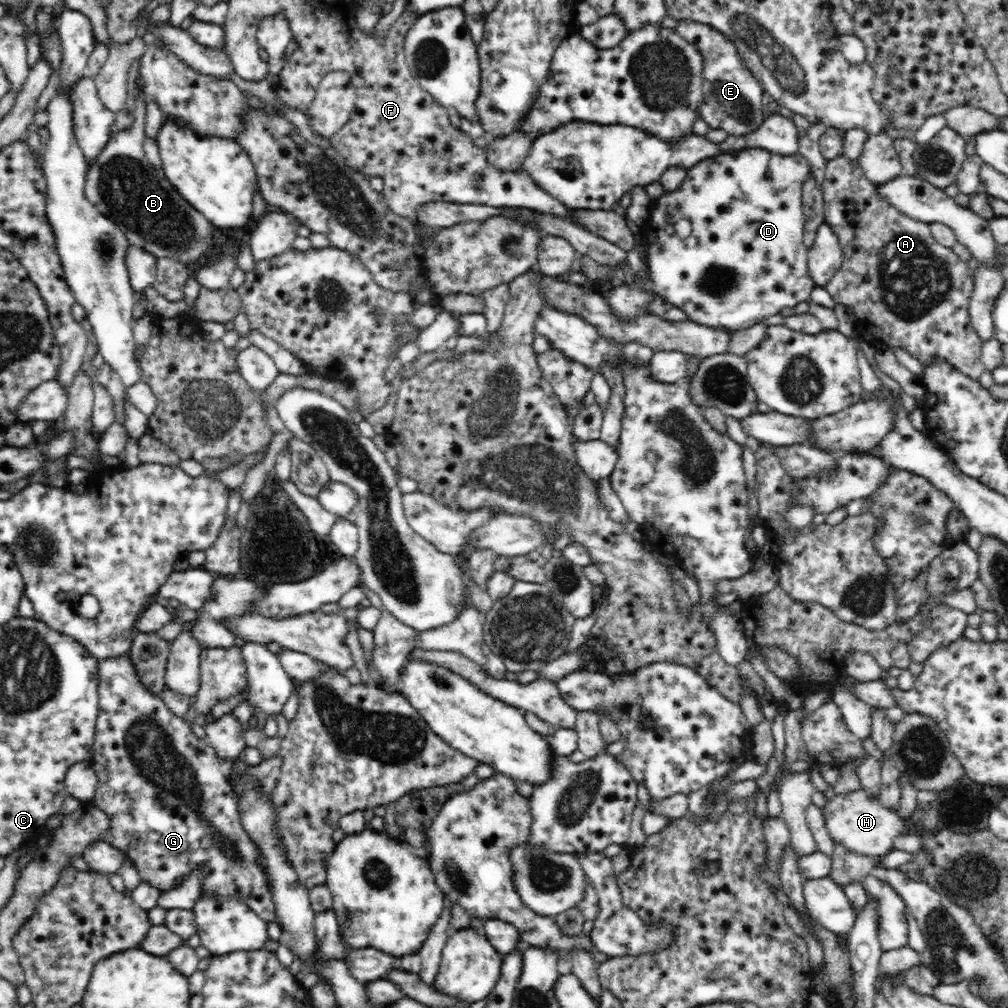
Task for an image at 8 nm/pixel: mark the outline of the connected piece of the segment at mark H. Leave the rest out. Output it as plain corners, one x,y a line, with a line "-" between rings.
864,789
837,794
825,804
823,809
824,825
833,842
840,841
842,846
854,853
870,857
880,857
894,848
894,840
904,835
904,821
897,809
888,809
878,797
872,797

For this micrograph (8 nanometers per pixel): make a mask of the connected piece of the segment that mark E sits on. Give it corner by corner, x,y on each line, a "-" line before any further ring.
690,20
678,22
676,30
702,54
704,86
702,86
702,106
699,118
708,123
710,130
724,130
728,136
742,136
756,132
765,120
766,111
762,105
764,92
758,79
743,64
736,46
729,38
706,24

